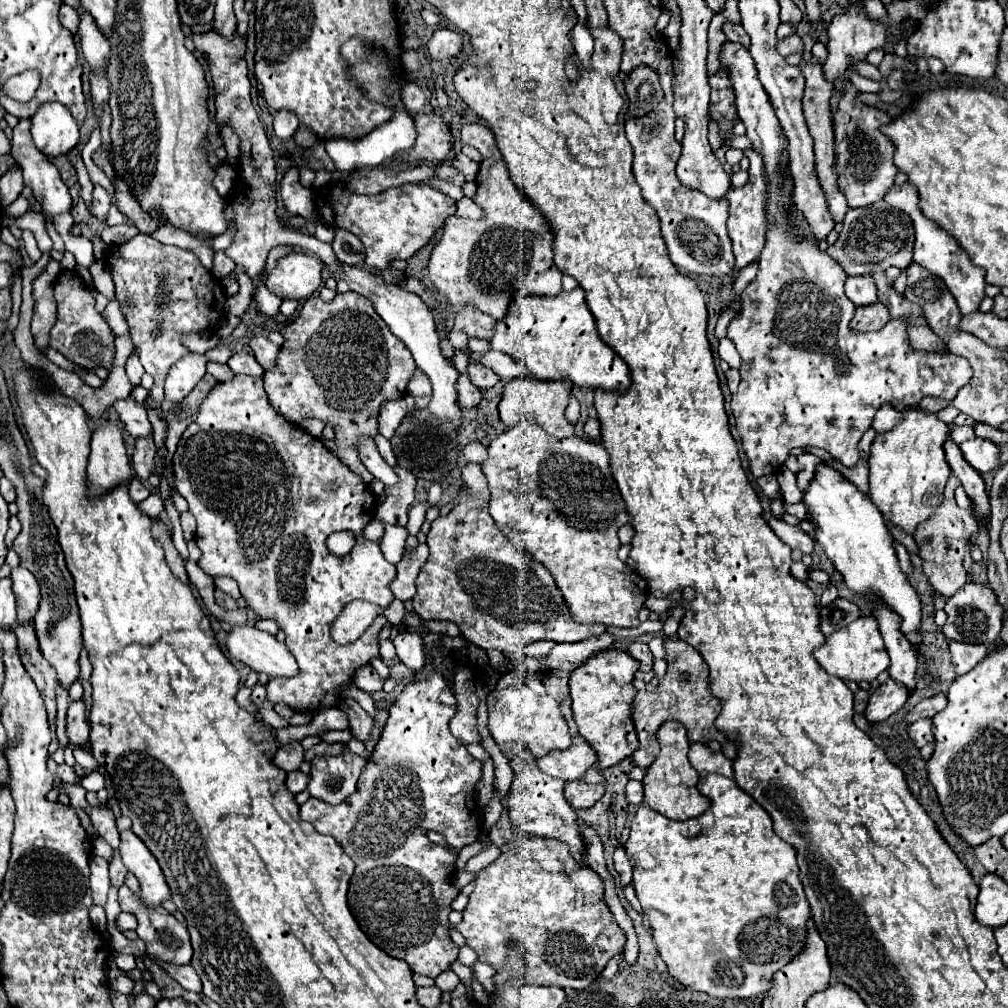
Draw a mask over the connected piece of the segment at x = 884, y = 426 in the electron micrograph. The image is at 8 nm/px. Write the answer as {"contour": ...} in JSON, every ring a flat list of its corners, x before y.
{"contour":[[882,404,880,410,878,410,878,414,874,414,872,428,874,428,876,432,888,432,888,430,892,430,900,420,902,420,900,410,894,410,890,404]]}

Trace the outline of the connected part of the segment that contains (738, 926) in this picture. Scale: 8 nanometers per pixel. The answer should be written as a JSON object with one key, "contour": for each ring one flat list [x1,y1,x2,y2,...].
{"contour":[[708,774,708,776,700,778,698,790,702,790,704,796,710,798,710,808,702,816,692,818,692,820,676,822,676,820,664,818,662,814,650,810,648,806,638,808,638,812,630,824,630,850,628,850,628,842,624,844,626,856,628,856,632,870,634,870,634,878,632,878,634,890,636,890,640,904,642,904,642,910,650,922,650,928,654,932,652,936,654,936,654,942,658,946,658,952,660,952,662,960,666,962,668,972,674,980,678,980,688,990,706,992,708,996,714,996,714,998,750,998,756,994,764,994,772,986,770,976,778,968,788,964,790,958,794,958,794,954,798,954,804,948,804,940,806,940,806,920,810,918,810,906,808,906,802,882,798,880,796,852,794,852,794,848,790,848,786,842,782,842,774,834,772,818,768,816,768,812,760,804,756,804,756,800,750,794,740,790,732,778,726,778,720,774]]}

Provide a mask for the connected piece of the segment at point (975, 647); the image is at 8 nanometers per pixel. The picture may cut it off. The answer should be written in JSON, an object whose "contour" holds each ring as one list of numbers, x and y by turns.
{"contour":[[952,642,950,644,952,654,952,666,956,674,970,672,978,662,982,662,988,654,986,644,968,644,968,642]]}

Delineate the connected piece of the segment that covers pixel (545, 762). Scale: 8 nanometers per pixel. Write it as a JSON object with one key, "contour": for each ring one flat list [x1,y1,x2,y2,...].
{"contour":[[572,744,566,750,554,750,538,758,538,768,560,780,582,780,584,772,596,764,590,744]]}

